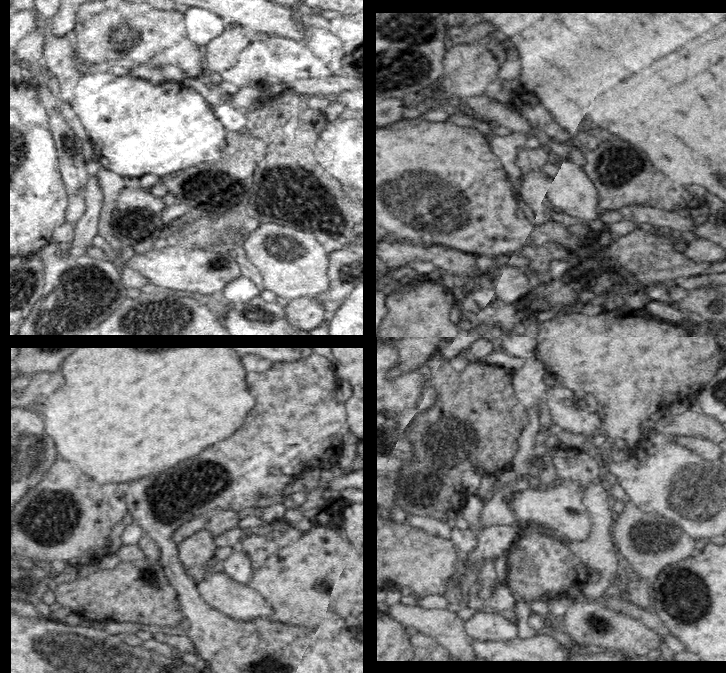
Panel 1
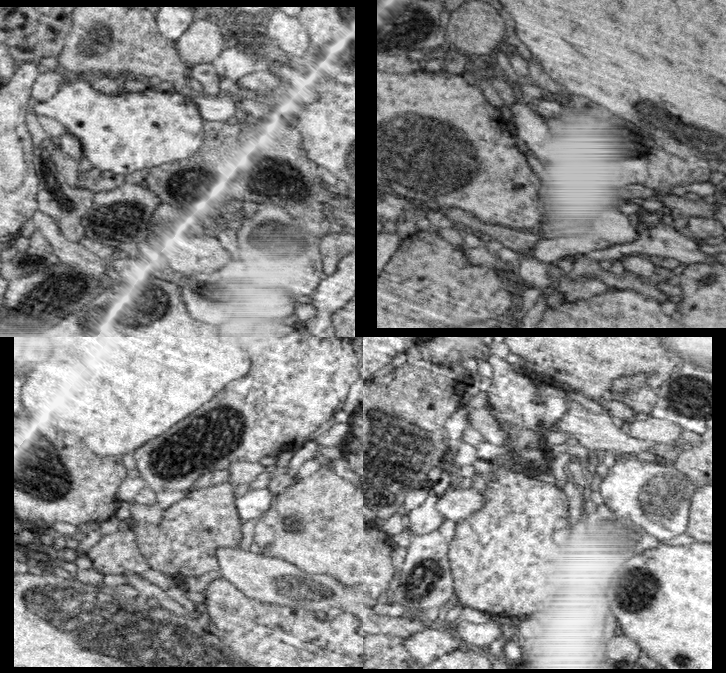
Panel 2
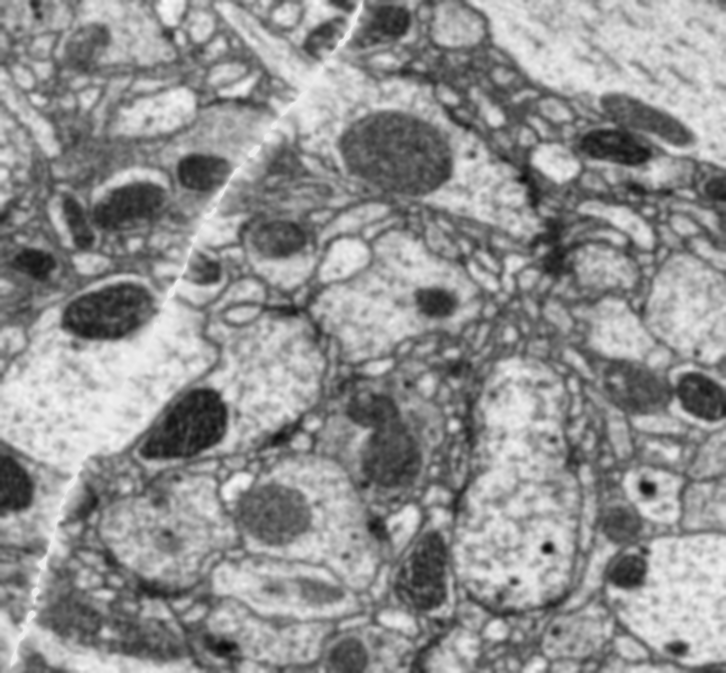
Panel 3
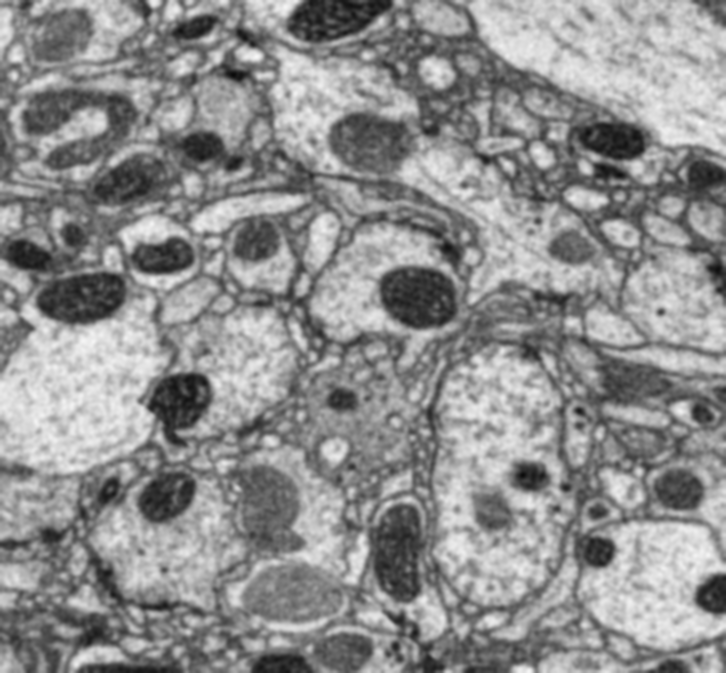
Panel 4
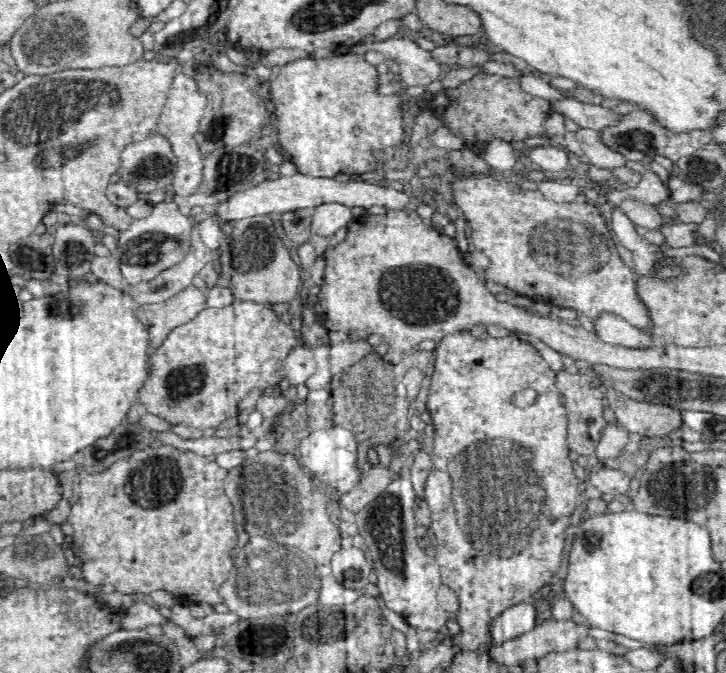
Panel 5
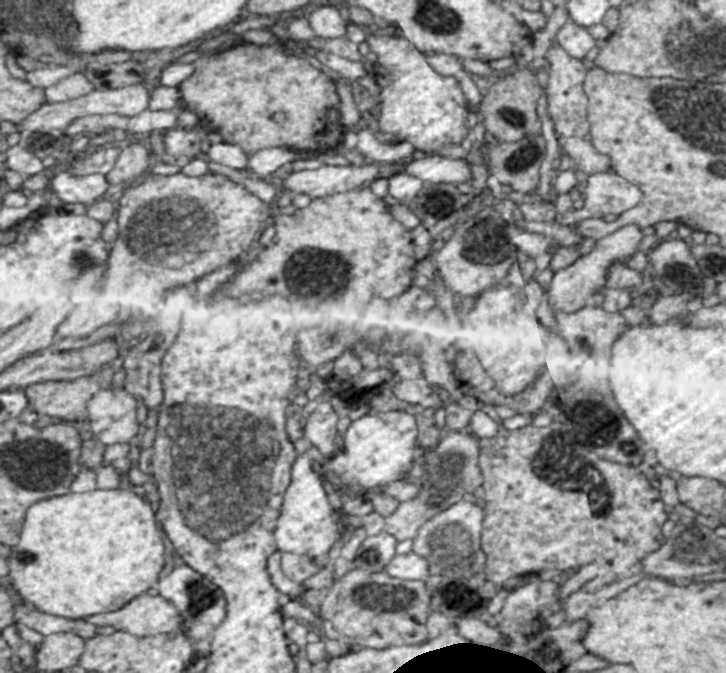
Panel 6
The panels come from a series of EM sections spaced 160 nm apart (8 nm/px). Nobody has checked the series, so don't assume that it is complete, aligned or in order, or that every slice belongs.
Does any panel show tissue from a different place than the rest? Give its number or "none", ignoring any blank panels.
none

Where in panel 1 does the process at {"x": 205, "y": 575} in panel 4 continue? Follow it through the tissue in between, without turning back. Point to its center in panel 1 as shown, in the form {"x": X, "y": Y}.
{"x": 198, "y": 555}

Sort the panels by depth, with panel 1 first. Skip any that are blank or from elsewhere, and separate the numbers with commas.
1, 2, 3, 4, 5, 6

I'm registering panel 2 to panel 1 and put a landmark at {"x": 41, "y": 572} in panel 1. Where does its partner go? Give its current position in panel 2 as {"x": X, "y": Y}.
{"x": 53, "y": 538}

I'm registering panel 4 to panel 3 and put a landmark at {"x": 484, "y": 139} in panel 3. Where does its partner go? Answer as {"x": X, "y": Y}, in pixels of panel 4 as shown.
{"x": 471, "y": 139}

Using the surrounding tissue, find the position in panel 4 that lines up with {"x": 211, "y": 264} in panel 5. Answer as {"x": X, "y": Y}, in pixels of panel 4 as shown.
{"x": 202, "y": 257}

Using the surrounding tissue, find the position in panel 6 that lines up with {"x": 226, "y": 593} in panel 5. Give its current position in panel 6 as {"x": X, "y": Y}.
{"x": 486, "y": 580}

